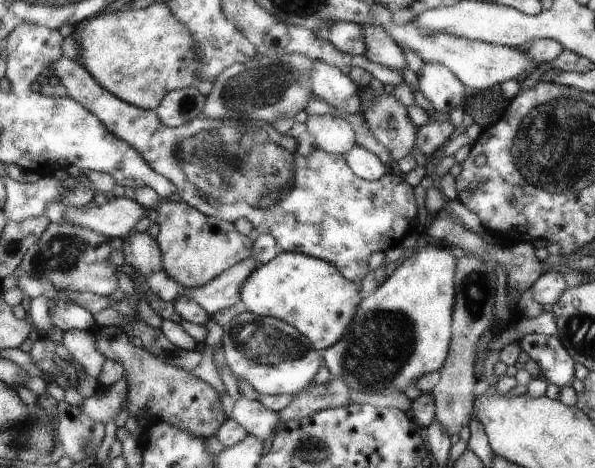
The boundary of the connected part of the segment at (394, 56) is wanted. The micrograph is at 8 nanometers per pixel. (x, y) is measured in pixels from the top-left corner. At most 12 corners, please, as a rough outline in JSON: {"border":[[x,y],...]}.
{"border":[[365,23],[371,62],[396,68],[407,65],[402,49],[382,26]]}

